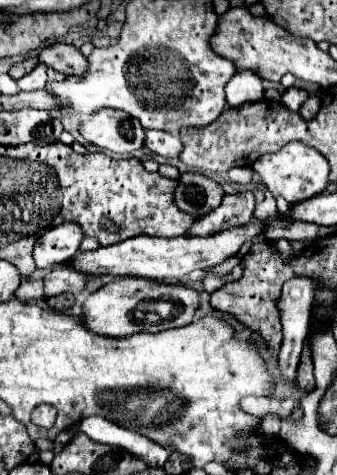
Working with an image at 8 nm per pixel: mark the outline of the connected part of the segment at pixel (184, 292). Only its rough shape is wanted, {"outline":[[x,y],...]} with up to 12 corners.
{"outline":[[111,280],[83,302],[91,332],[125,338],[195,320],[199,292]]}

